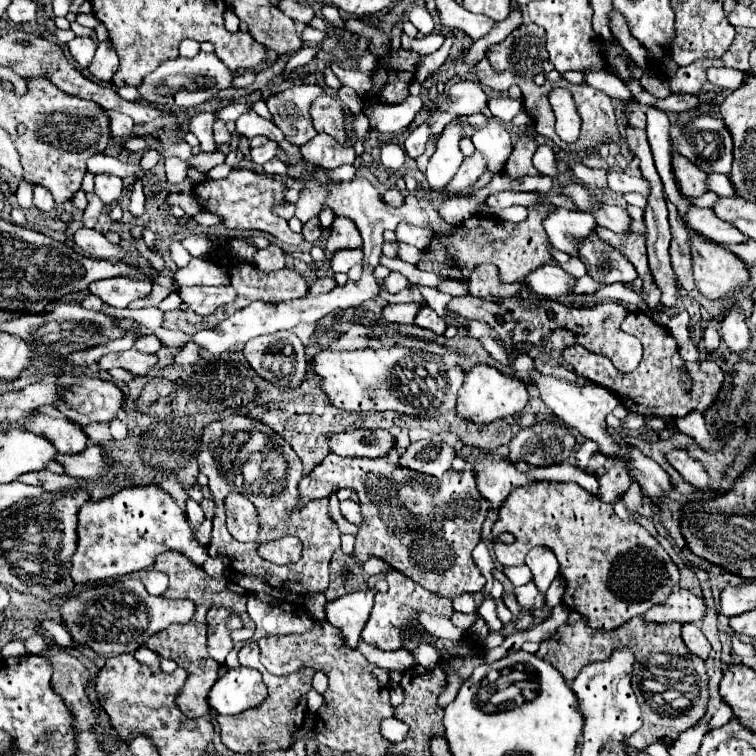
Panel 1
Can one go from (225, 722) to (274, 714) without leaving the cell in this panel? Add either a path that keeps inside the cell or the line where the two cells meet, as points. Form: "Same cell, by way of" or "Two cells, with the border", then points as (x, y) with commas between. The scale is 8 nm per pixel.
Same cell, by way of (249, 722)

